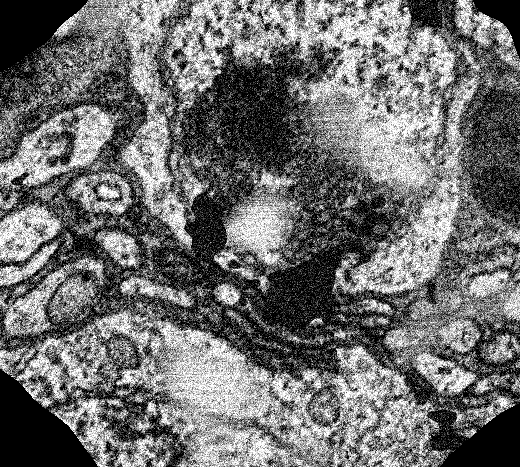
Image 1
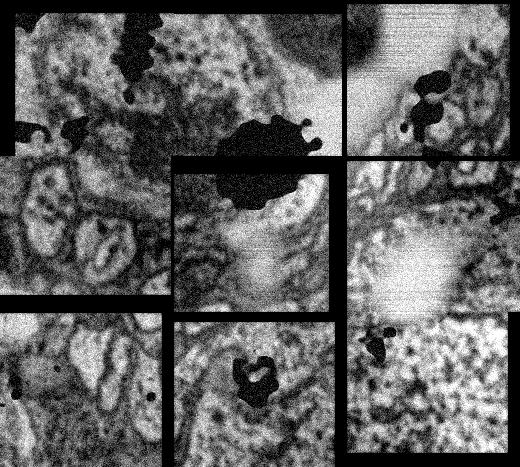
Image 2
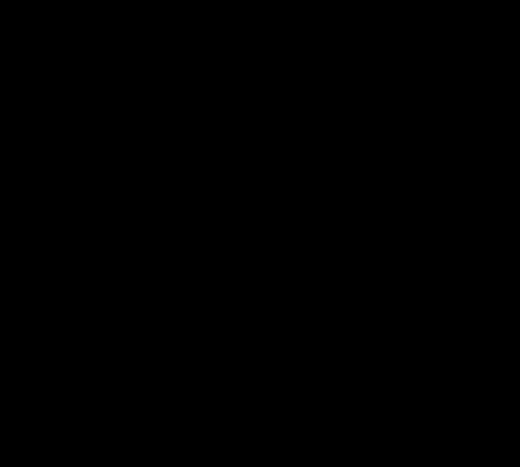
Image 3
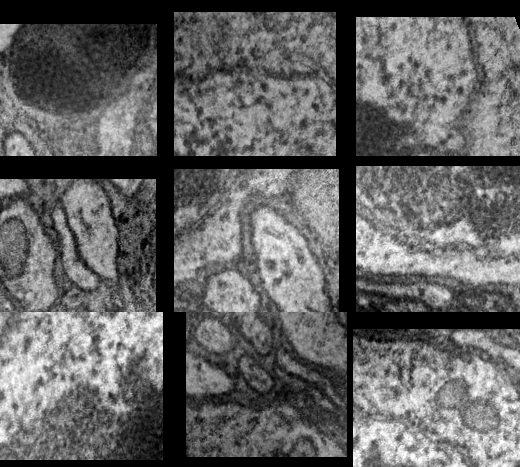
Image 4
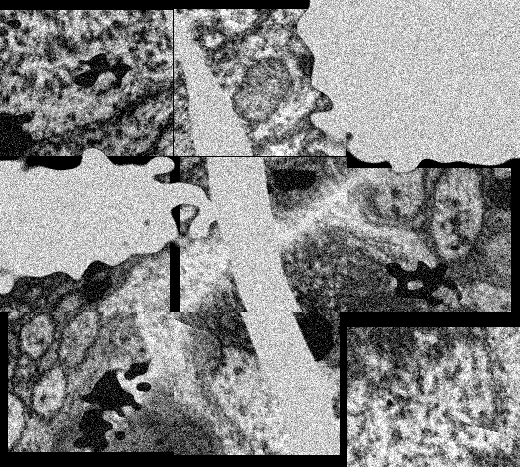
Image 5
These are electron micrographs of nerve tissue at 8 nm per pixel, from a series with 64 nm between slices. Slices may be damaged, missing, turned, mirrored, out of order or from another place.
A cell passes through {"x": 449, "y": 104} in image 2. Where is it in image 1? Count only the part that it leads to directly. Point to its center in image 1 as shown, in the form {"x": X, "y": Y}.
{"x": 462, "y": 334}

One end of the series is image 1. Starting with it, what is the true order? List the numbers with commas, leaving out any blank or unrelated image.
1, 4, 5, 2

